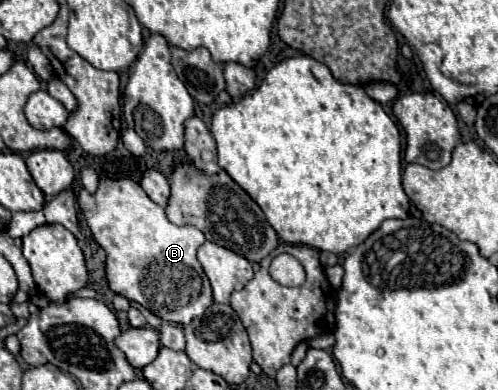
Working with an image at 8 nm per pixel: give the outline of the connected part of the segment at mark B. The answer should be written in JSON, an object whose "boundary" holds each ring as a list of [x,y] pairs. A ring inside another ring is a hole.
{"boundary":[[[102,175],[98,181],[98,189],[90,195],[84,187],[78,191],[78,205],[84,213],[84,219],[92,231],[92,237],[106,253],[106,279],[108,287],[126,297],[128,301],[136,301],[154,315],[164,321],[188,325],[194,317],[200,317],[212,305],[212,291],[202,265],[196,259],[196,249],[206,241],[204,233],[192,225],[174,225],[166,219],[166,213],[160,205],[156,205],[130,177],[112,179]]]}

